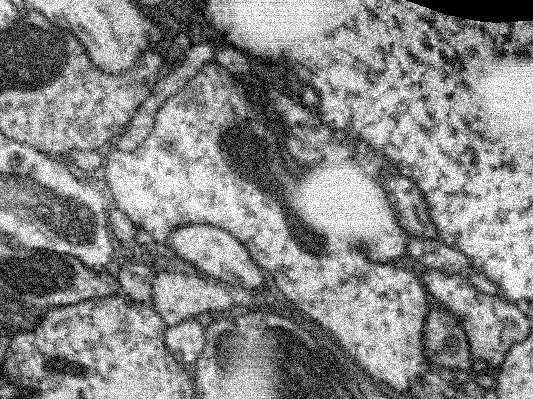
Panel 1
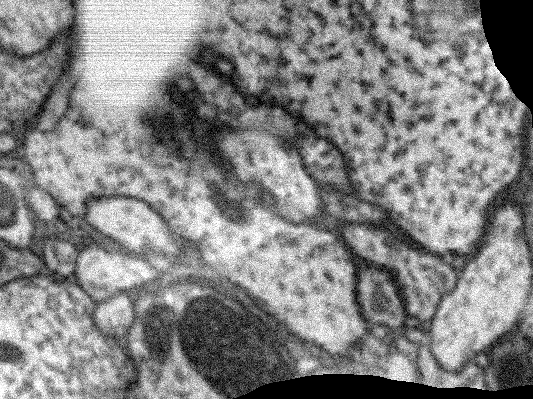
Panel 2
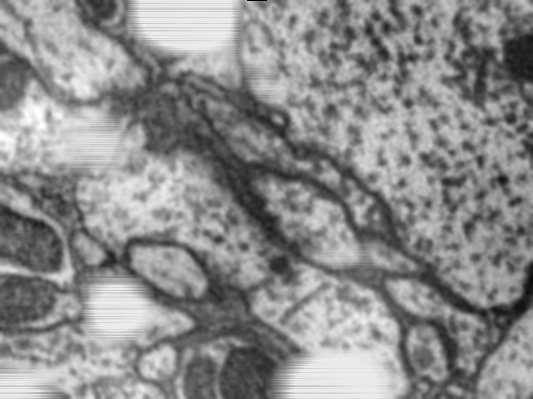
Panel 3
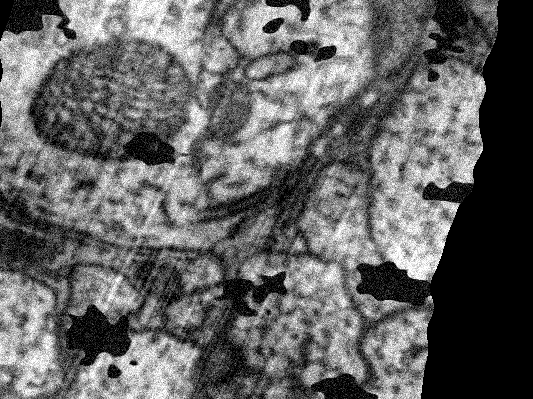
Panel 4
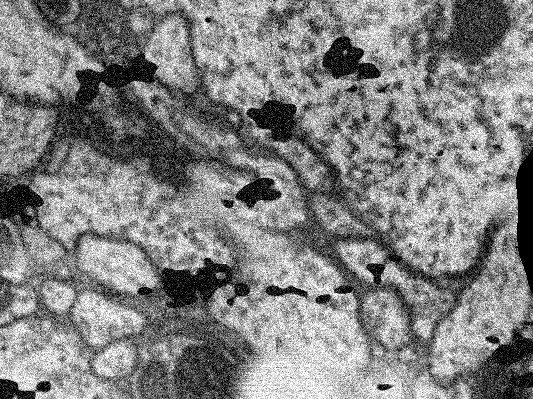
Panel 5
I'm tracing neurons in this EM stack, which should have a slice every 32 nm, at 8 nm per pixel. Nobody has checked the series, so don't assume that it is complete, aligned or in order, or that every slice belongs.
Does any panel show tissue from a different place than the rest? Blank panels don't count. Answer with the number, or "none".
4

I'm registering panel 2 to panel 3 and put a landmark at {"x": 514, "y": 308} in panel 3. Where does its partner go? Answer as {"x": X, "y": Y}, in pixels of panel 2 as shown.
{"x": 469, "y": 250}

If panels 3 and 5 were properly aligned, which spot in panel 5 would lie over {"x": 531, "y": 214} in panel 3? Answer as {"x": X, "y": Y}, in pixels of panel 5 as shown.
{"x": 484, "y": 181}

